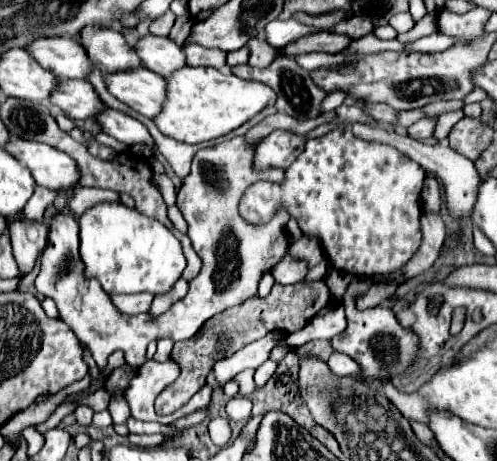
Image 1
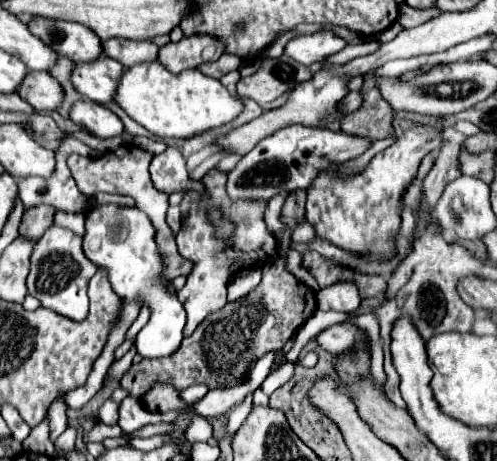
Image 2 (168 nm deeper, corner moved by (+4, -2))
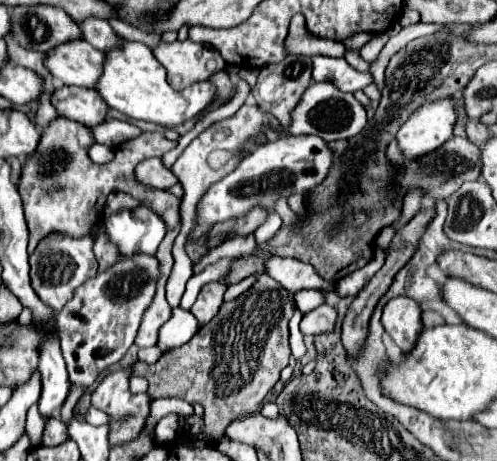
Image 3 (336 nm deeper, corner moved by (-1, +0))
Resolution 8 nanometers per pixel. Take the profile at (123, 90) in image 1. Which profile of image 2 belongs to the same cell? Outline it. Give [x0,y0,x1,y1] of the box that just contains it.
[71,55,125,105]

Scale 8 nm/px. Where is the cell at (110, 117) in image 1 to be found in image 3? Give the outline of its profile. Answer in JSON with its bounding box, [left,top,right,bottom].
[52,85,108,127]

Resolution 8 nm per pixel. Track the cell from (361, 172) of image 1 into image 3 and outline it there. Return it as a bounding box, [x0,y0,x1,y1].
[396,97,456,159]

